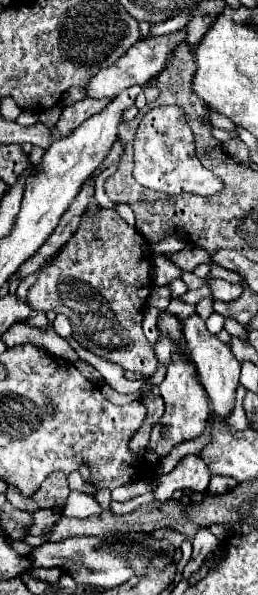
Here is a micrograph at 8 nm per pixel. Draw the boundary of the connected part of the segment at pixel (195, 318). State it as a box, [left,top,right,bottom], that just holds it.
[182,313,240,415]

